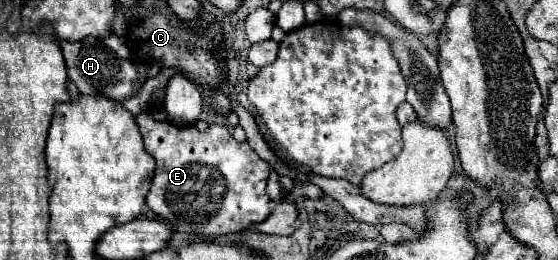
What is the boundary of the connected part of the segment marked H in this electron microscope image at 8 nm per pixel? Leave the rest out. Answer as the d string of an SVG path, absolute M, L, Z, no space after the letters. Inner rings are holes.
M86 37L82 41L60 41L60 49L62 49L64 59L66 59L68 77L80 89L82 95L124 101L124 99L134 97L138 87L144 83L144 79L138 79L136 65L128 59L116 57L116 53L112 49L108 49L100 39ZM88 41L94 41L94 45L88 45Z

